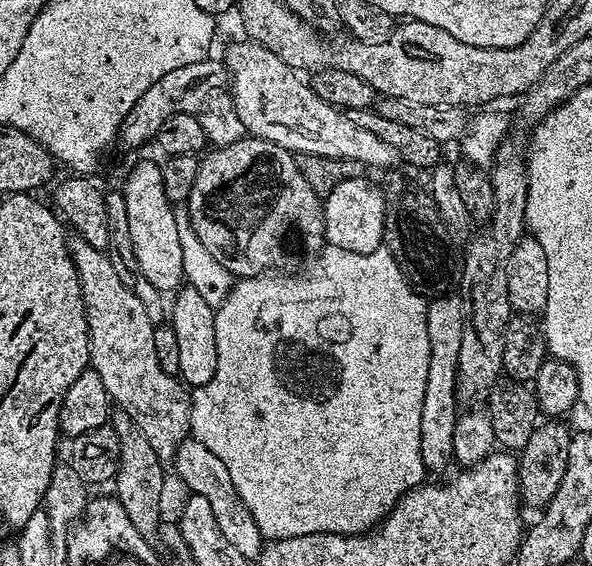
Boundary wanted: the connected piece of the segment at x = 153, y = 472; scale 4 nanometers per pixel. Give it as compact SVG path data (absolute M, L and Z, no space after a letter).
M116 410L111 413L110 427L118 434L120 457L114 481L114 495L126 510L130 522L134 522L134 530L142 534L149 542L157 539L157 532L162 523L160 503L164 500L164 468L165 465L154 454L154 446L146 442L146 437L130 418L130 414Z

